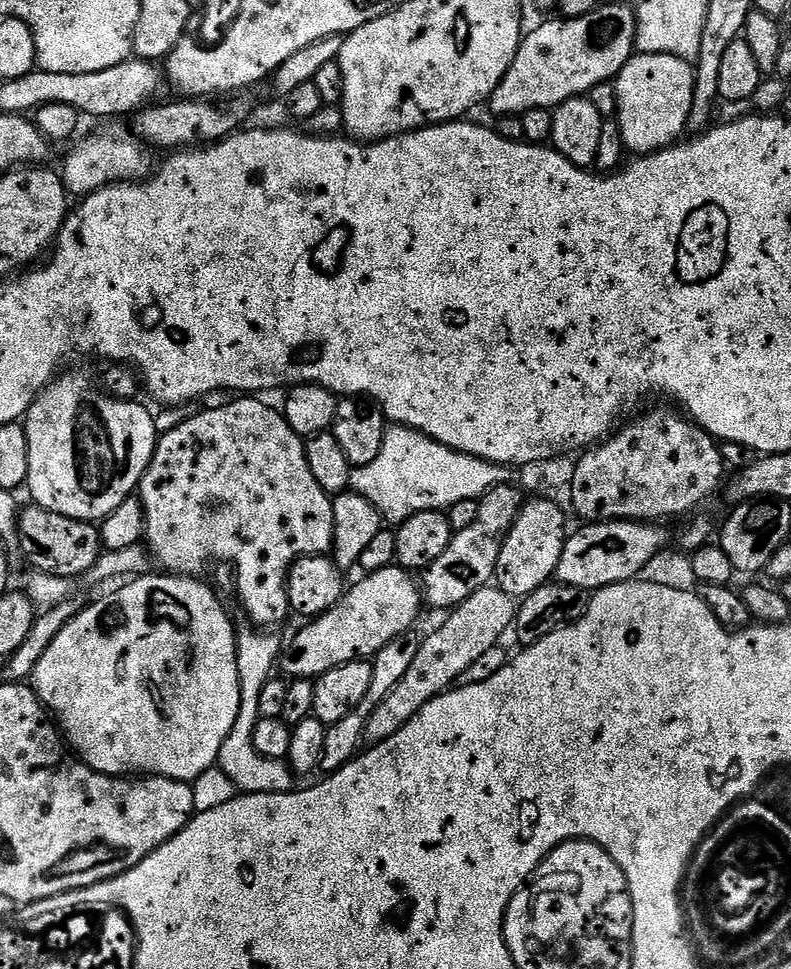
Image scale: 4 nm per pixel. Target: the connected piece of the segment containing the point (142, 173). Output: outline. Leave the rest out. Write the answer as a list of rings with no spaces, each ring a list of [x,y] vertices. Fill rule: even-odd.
[[[108,128],[88,136],[64,160],[62,175],[64,187],[73,197],[83,198],[91,192],[105,188],[107,184],[131,184],[147,181],[153,175],[153,149],[139,135],[124,128]],[[132,135],[132,136],[131,136]]]

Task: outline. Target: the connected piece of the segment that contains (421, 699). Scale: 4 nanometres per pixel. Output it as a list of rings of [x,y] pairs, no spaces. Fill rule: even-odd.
[[[489,586],[470,594],[466,602],[451,609],[448,616],[429,636],[425,635],[420,642],[418,655],[410,670],[402,677],[402,682],[394,686],[386,698],[370,714],[368,725],[364,731],[364,739],[369,745],[375,746],[388,740],[413,720],[422,710],[422,706],[430,703],[435,696],[440,696],[455,685],[458,674],[463,674],[486,650],[497,647],[504,635],[516,623],[517,601],[507,596],[501,588]]]

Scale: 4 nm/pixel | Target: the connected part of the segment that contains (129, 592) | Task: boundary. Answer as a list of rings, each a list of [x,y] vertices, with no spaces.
[[[149,574],[146,576],[138,576],[129,579],[121,586],[117,592],[109,594],[105,600],[96,600],[92,605],[81,607],[80,613],[72,619],[62,630],[62,634],[58,634],[58,638],[54,638],[54,642],[50,642],[50,646],[46,650],[46,654],[42,654],[42,662],[38,662],[38,666],[32,671],[30,677],[30,686],[36,691],[36,697],[39,698],[40,703],[44,705],[49,713],[60,715],[58,719],[58,728],[62,733],[63,739],[70,745],[71,751],[83,763],[89,764],[95,772],[101,772],[107,776],[119,776],[121,778],[127,777],[129,774],[143,774],[145,777],[150,776],[164,776],[167,780],[183,780],[191,782],[197,780],[207,768],[213,767],[219,761],[220,751],[222,750],[222,742],[226,742],[226,734],[230,734],[230,726],[234,726],[234,718],[238,718],[238,706],[240,705],[240,683],[238,682],[238,654],[236,653],[236,634],[238,631],[237,625],[232,625],[232,620],[228,617],[228,612],[224,609],[222,601],[216,597],[216,592],[208,584],[203,584],[203,579],[194,576],[178,576],[175,574]]]

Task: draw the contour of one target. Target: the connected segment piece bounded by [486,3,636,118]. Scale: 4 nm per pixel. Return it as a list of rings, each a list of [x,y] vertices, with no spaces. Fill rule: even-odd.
[[[631,3],[608,4],[596,11],[575,18],[559,18],[540,24],[532,33],[525,35],[518,46],[518,54],[514,54],[514,62],[510,62],[510,70],[498,82],[494,94],[486,101],[486,108],[493,112],[493,117],[523,116],[530,110],[546,108],[555,109],[557,104],[573,100],[575,96],[584,96],[591,88],[599,84],[615,81],[616,75],[626,66],[636,52],[636,10]]]

